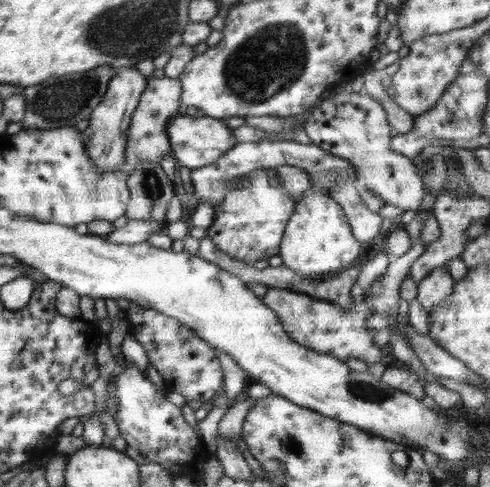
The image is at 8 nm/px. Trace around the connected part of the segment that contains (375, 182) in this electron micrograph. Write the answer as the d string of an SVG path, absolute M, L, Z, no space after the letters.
M335 93L312 108L305 120L304 132L311 143L326 152L344 158L355 168L356 183L364 185L368 193L376 194L386 204L397 206L404 212L421 206L425 189L422 178L416 173L414 162L391 150L391 126L387 114L378 101L366 93Z

